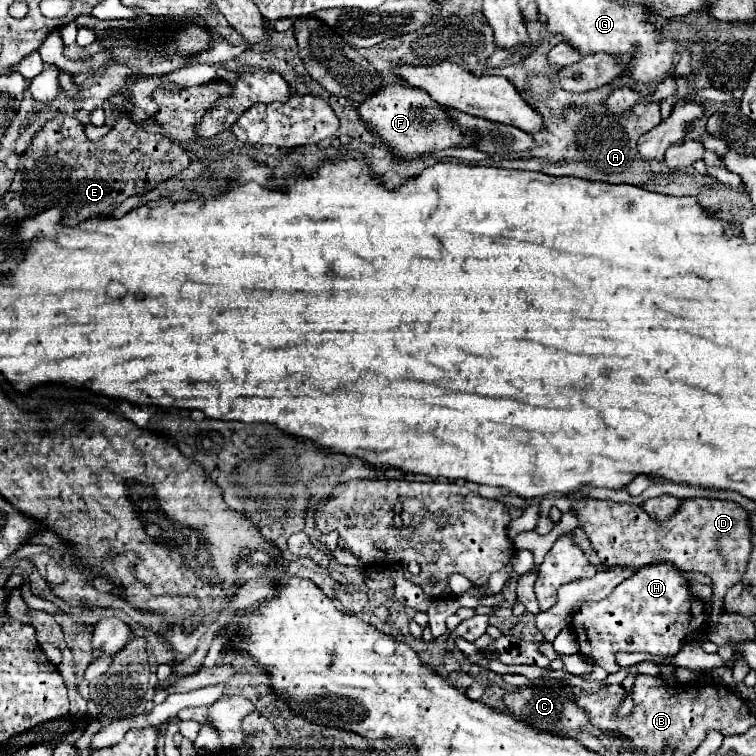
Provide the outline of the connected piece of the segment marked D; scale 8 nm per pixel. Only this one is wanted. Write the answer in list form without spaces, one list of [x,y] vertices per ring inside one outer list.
[[[584,498],[582,504],[574,506],[572,510],[576,510],[578,518],[580,518],[580,526],[586,530],[594,550],[598,552],[598,558],[604,564],[614,564],[614,566],[634,566],[636,570],[652,564],[652,562],[660,562],[660,560],[668,560],[672,564],[676,564],[680,570],[684,572],[702,572],[706,576],[712,578],[712,598],[706,602],[708,606],[708,626],[716,628],[718,618],[724,614],[724,596],[728,592],[728,588],[732,588],[734,584],[740,582],[740,578],[746,572],[746,564],[752,552],[752,530],[750,530],[750,520],[748,520],[748,512],[732,502],[732,500],[712,500],[712,498],[690,498],[684,500],[684,504],[680,506],[680,512],[676,512],[676,516],[672,516],[666,522],[656,522],[652,520],[642,506],[636,504],[628,504],[628,502],[612,502],[612,500],[596,500],[596,498]]]

